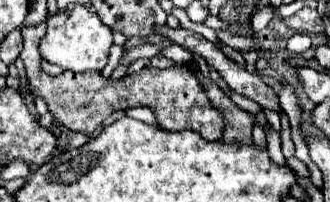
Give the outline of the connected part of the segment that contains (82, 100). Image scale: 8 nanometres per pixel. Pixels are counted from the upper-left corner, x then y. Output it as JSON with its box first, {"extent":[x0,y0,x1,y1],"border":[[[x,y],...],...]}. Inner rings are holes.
{"extent":[21,23,225,141],"border":[[[39,23],[35,27],[27,27],[21,31],[23,35],[23,51],[21,61],[25,65],[27,73],[27,91],[33,97],[43,97],[47,101],[47,109],[53,115],[55,121],[59,121],[63,127],[71,131],[79,131],[85,135],[93,135],[93,131],[115,111],[125,111],[131,107],[145,105],[149,107],[161,129],[169,131],[185,131],[193,129],[203,135],[207,141],[219,141],[225,131],[225,115],[217,111],[209,103],[209,97],[205,95],[203,87],[197,83],[195,75],[185,65],[173,65],[169,69],[155,69],[155,67],[143,67],[139,73],[125,75],[119,79],[103,77],[99,71],[63,71],[61,75],[47,75],[41,71],[41,55],[39,55],[39,39],[45,35],[45,23]]]}

